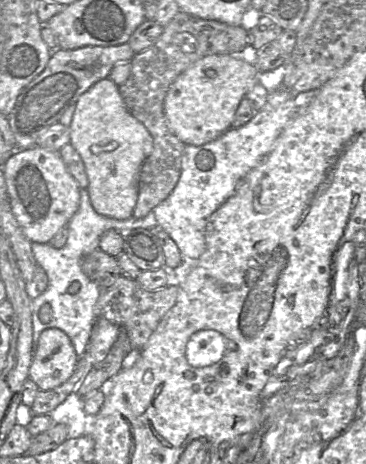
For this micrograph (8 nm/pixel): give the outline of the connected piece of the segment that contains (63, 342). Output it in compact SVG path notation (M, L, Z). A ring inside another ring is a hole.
M48 328L39 336L29 378L41 391L52 390L70 378L77 362L78 356L68 335L58 328Z

